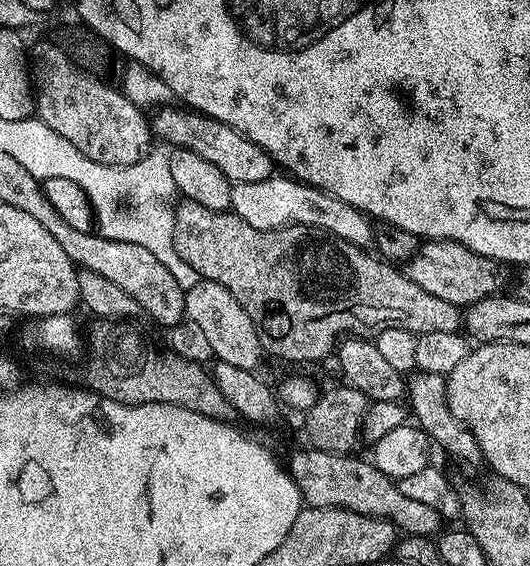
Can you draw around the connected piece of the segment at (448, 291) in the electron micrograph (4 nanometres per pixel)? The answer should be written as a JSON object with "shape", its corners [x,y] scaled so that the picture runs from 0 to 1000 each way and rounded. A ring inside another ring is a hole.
{"shape":[[[802,426],[785,438],[772,466],[760,472],[764,488],[791,504],[791,511],[806,511],[821,525],[843,532],[853,542],[877,546],[906,528],[940,519],[945,486],[934,479],[932,459],[915,458],[908,451],[853,426]]]}

